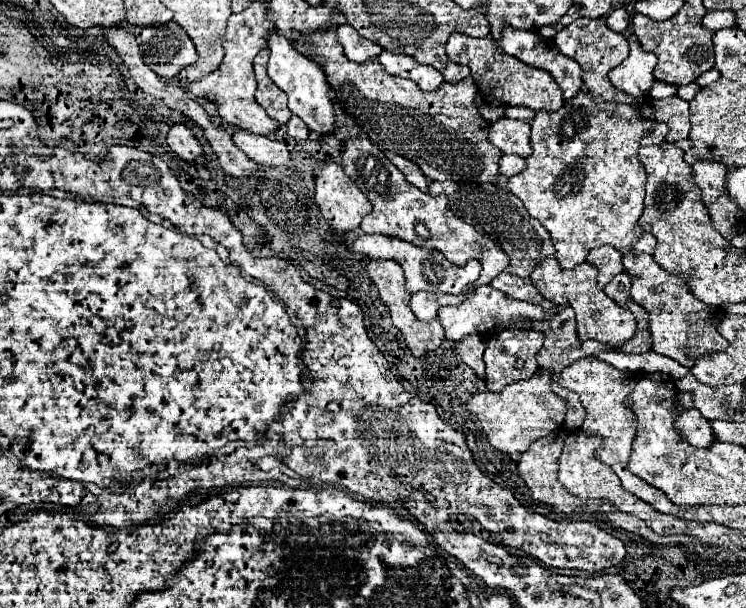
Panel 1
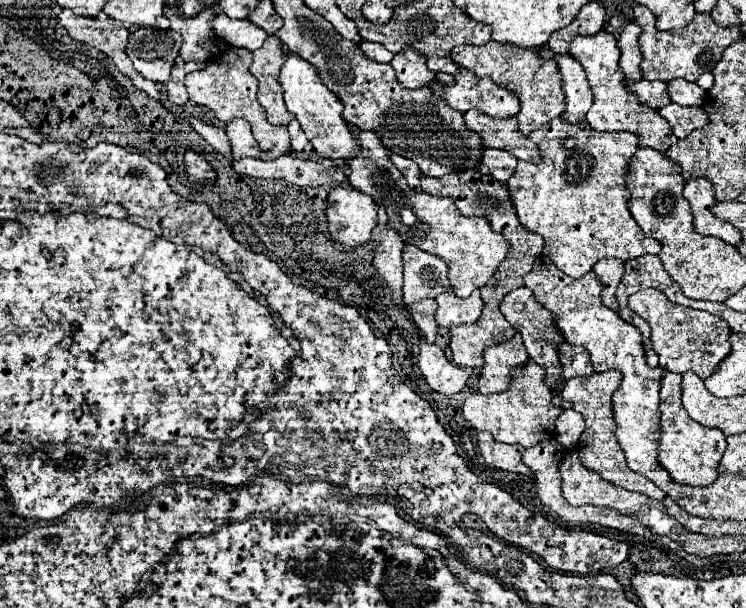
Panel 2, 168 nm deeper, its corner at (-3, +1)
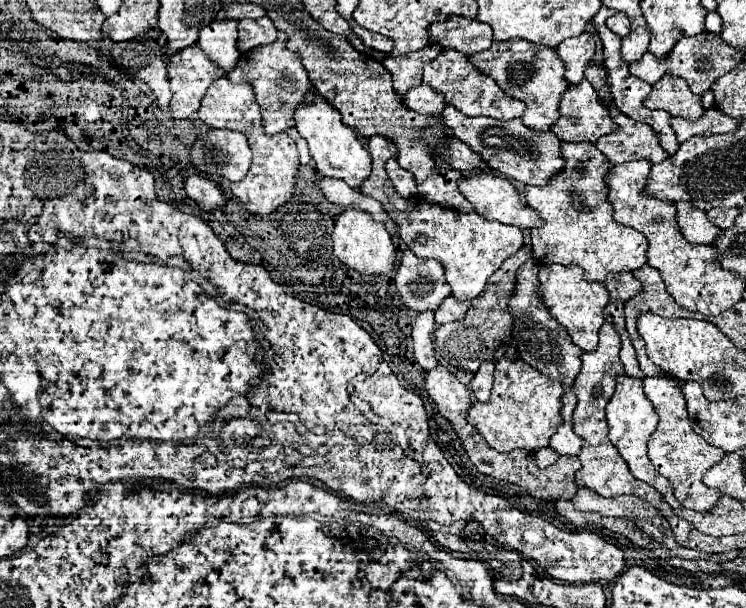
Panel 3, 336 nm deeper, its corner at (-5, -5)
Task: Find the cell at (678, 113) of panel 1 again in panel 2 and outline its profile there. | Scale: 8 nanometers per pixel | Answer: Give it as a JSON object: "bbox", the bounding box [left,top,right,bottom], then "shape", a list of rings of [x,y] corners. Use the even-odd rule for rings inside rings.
{"bbox":[659,102,707,138],"shape":[[[675,102],[663,106],[663,108],[659,110],[659,114],[671,124],[673,134],[675,134],[677,138],[685,138],[685,136],[689,136],[691,130],[695,130],[695,128],[703,128],[705,122],[707,122],[707,116],[705,116],[705,112],[703,112],[701,108],[677,106]]]}

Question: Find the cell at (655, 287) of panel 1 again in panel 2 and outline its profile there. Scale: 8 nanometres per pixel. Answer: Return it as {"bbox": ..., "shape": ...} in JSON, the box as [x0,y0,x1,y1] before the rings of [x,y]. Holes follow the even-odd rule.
{"bbox":[629,290,729,378],"shape":[[[641,290],[629,296],[629,306],[651,326],[653,350],[659,356],[659,366],[669,372],[689,372],[693,370],[699,378],[707,378],[719,362],[729,354],[729,326],[719,316],[713,316],[703,310],[693,310],[671,302],[661,290]]]}

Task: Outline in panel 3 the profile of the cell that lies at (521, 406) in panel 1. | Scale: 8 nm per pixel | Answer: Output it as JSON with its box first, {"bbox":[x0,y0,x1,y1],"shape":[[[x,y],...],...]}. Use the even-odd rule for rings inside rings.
{"bbox":[467,358,565,452],"shape":[[[501,358],[495,364],[495,380],[489,402],[475,402],[469,408],[467,420],[479,428],[487,444],[499,452],[525,448],[537,452],[549,444],[561,420],[561,396],[565,394],[563,384],[551,380],[539,370],[531,368],[523,360]]]}

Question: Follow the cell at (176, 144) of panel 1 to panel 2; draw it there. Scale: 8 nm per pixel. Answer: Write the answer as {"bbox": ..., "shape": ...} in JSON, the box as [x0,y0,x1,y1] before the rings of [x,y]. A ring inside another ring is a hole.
{"bbox":[185,150,215,182],"shape":[[[187,150],[185,154],[185,170],[189,180],[193,182],[205,182],[205,180],[215,180],[215,170],[211,168],[211,164],[205,160],[205,156],[201,152],[195,150]]]}

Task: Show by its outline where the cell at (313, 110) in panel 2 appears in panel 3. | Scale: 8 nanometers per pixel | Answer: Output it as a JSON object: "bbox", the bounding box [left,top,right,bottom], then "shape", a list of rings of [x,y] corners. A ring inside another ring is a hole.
{"bbox":[295,92,371,190],"shape":[[[317,92],[307,96],[307,104],[301,104],[295,110],[295,128],[309,144],[309,154],[315,160],[315,168],[321,176],[345,180],[351,188],[359,190],[361,182],[371,176],[371,156],[361,144],[357,132],[341,122],[339,112],[325,102]]]}

